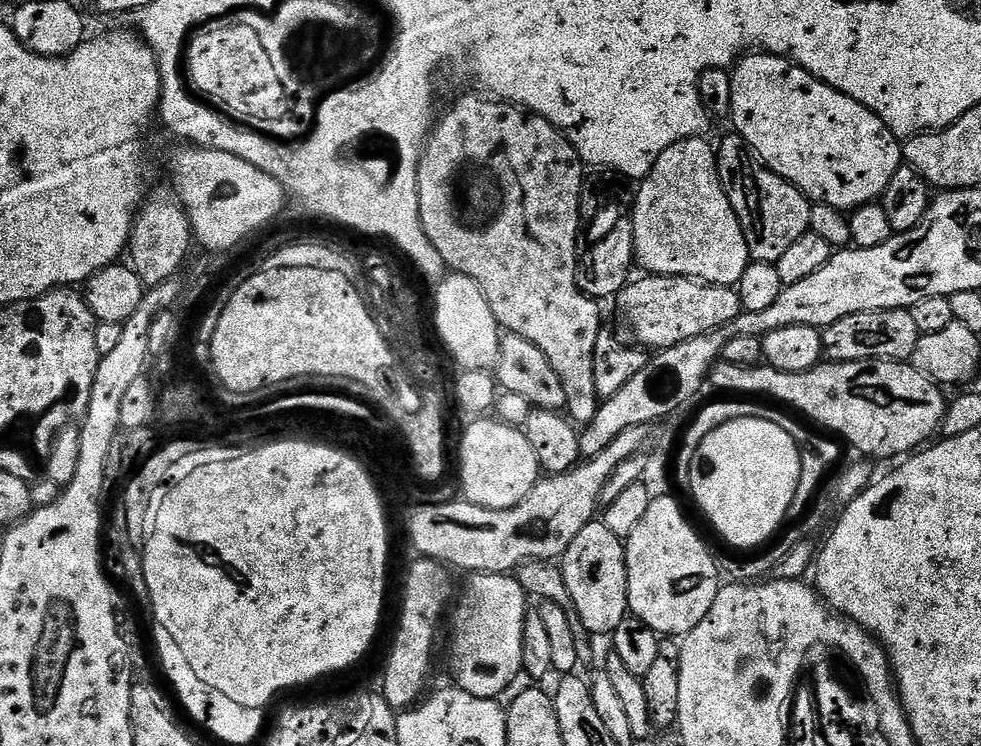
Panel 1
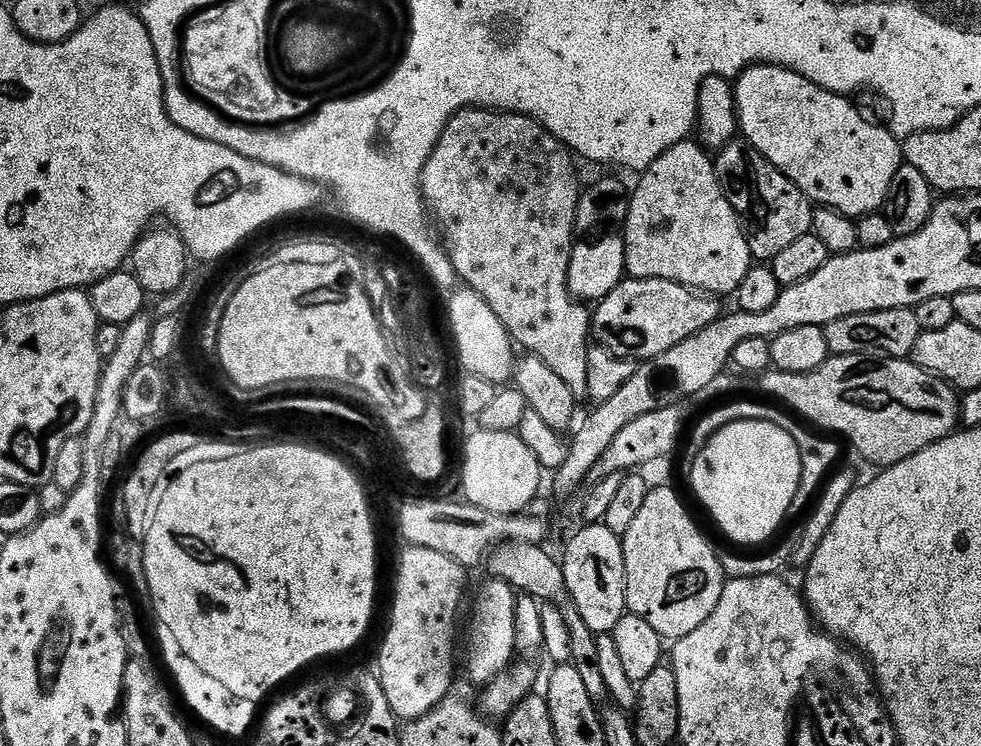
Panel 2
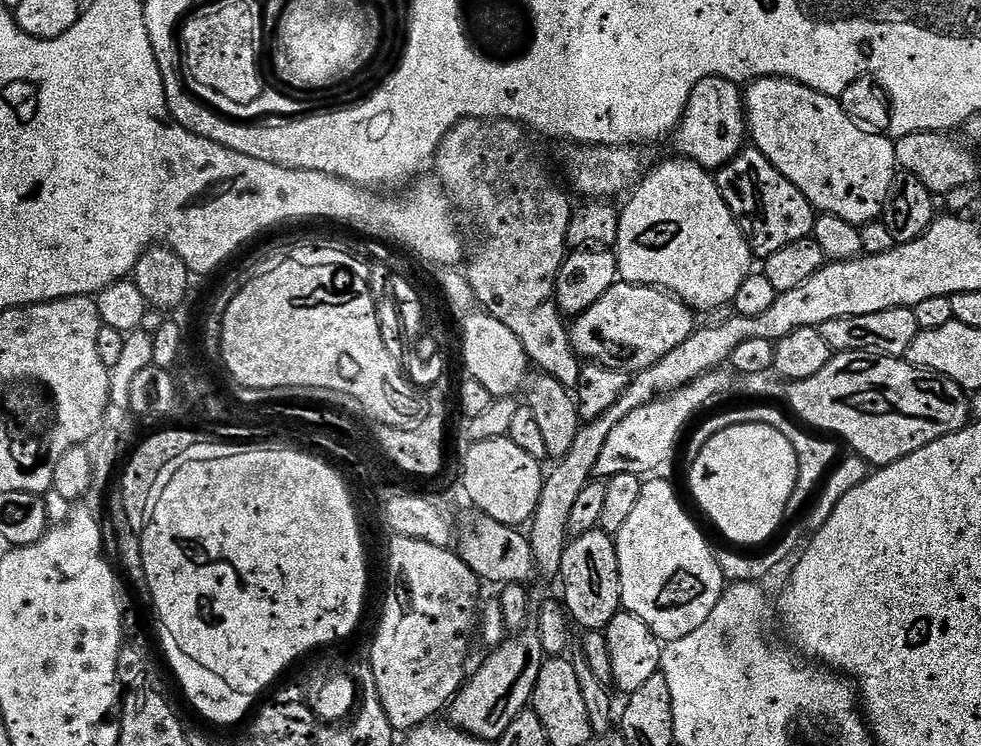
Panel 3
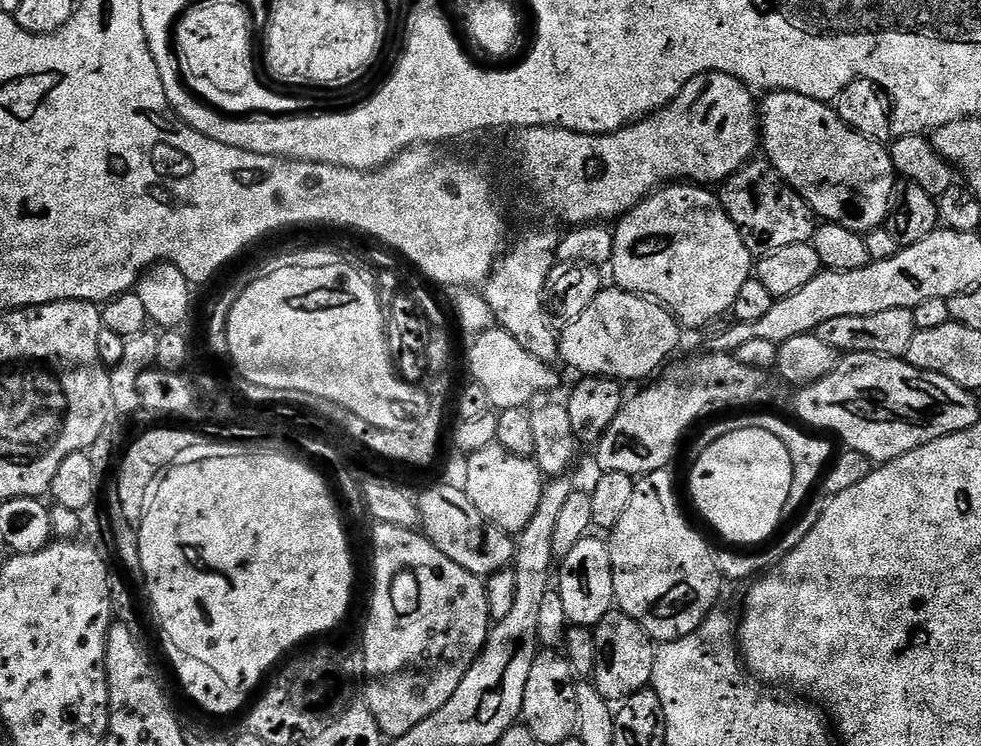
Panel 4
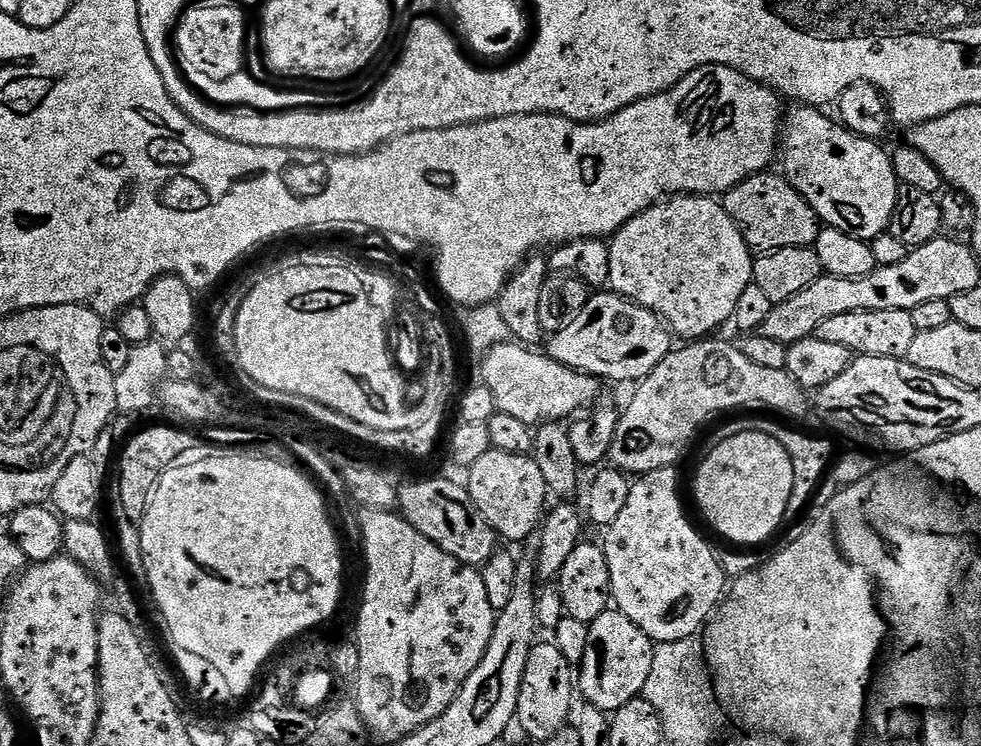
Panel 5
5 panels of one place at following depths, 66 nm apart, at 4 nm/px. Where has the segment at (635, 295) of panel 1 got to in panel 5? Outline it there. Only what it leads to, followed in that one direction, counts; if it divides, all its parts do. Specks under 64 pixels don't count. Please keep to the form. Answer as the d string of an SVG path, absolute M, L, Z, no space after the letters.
M600 290L589 295L578 319L547 337L546 355L562 366L585 372L604 382L639 382L652 373L654 366L658 366L668 352L673 351L672 340L673 333L659 316L616 292Z

